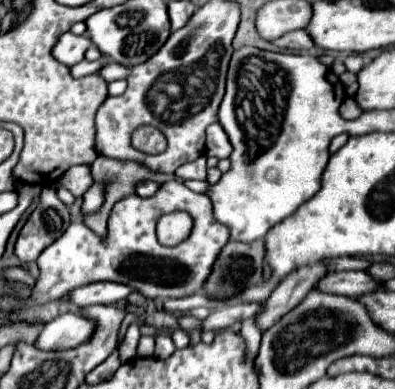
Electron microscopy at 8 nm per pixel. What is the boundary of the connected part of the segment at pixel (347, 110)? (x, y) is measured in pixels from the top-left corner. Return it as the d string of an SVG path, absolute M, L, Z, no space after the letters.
M346 98L342 102L342 106L340 106L340 114L342 114L344 120L354 120L354 118L358 118L362 114L362 110L360 110L360 106L352 98Z

